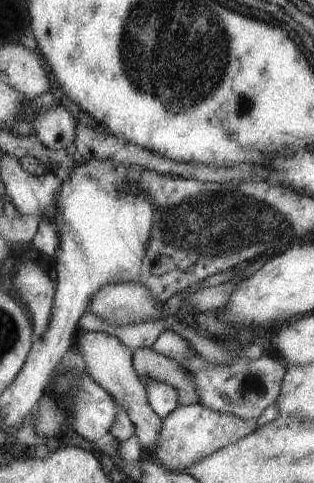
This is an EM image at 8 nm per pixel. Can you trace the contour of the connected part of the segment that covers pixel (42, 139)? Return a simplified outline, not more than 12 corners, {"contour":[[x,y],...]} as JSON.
{"contour":[[55,101],[30,123],[47,150],[74,141],[75,114]]}

